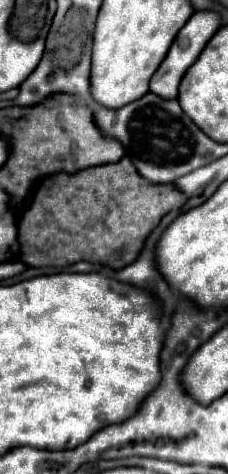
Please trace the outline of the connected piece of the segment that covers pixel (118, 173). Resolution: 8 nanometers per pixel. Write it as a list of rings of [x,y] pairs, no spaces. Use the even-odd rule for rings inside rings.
[[[122,157],[118,163],[88,167],[76,175],[54,175],[42,181],[34,195],[32,205],[18,221],[20,261],[28,267],[68,267],[76,261],[92,261],[118,271],[130,265],[146,239],[146,235],[158,225],[158,221],[172,209],[184,205],[184,195],[168,185],[152,185],[140,179],[132,161]]]

